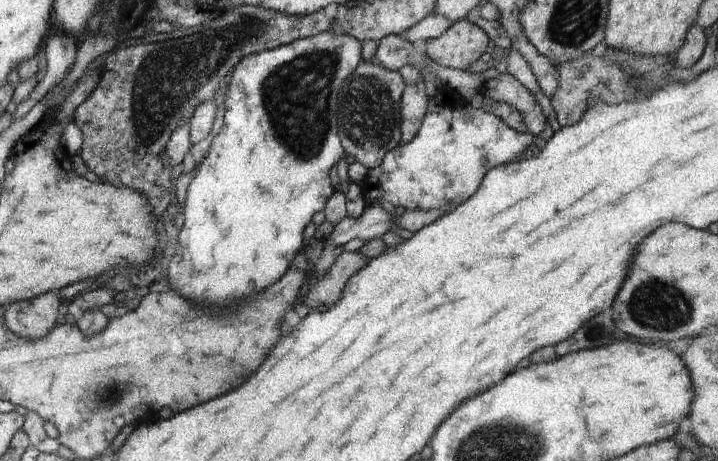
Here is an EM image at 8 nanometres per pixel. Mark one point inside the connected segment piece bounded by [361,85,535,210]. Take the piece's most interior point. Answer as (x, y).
(456, 144)

